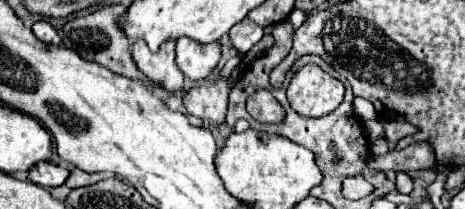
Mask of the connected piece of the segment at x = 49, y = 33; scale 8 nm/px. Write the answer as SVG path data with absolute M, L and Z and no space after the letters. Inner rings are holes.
M44 20L36 22L36 24L32 26L32 32L34 32L34 36L36 36L38 40L42 40L42 42L46 42L46 44L60 44L58 32L56 32L48 22L44 22Z

